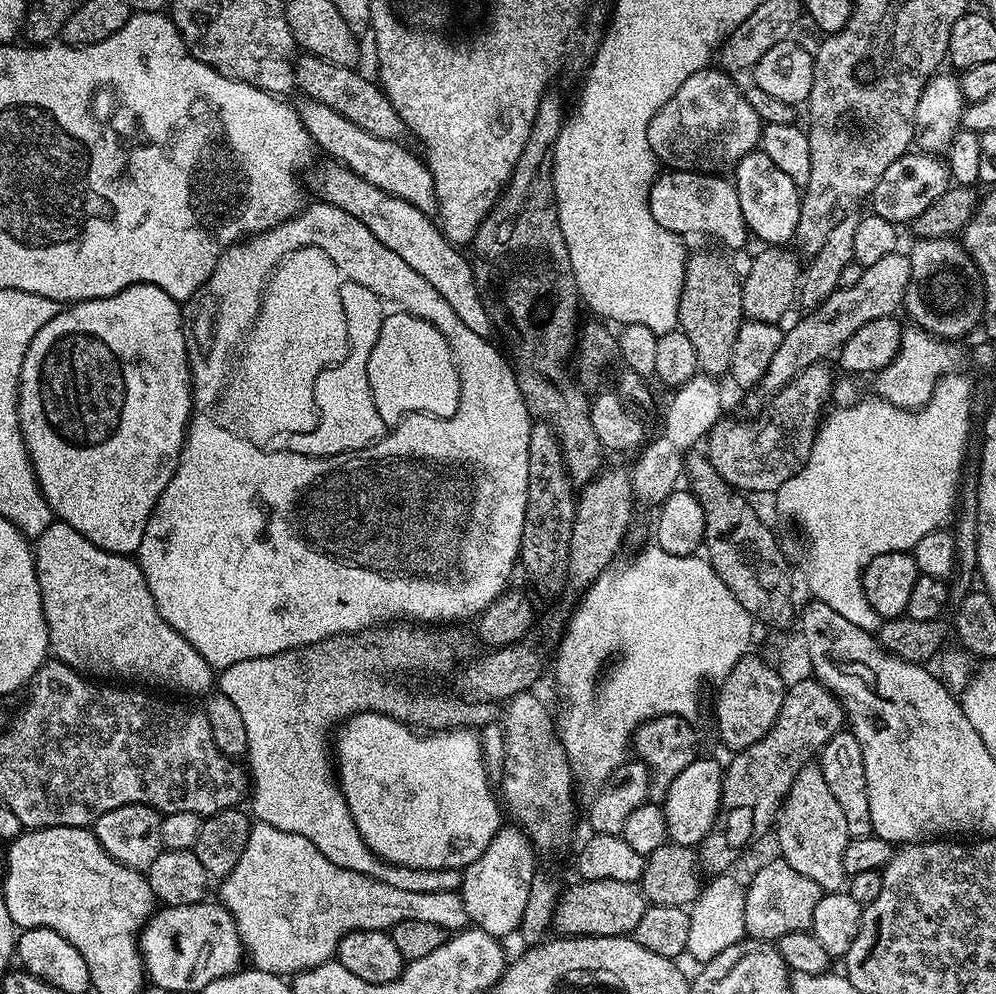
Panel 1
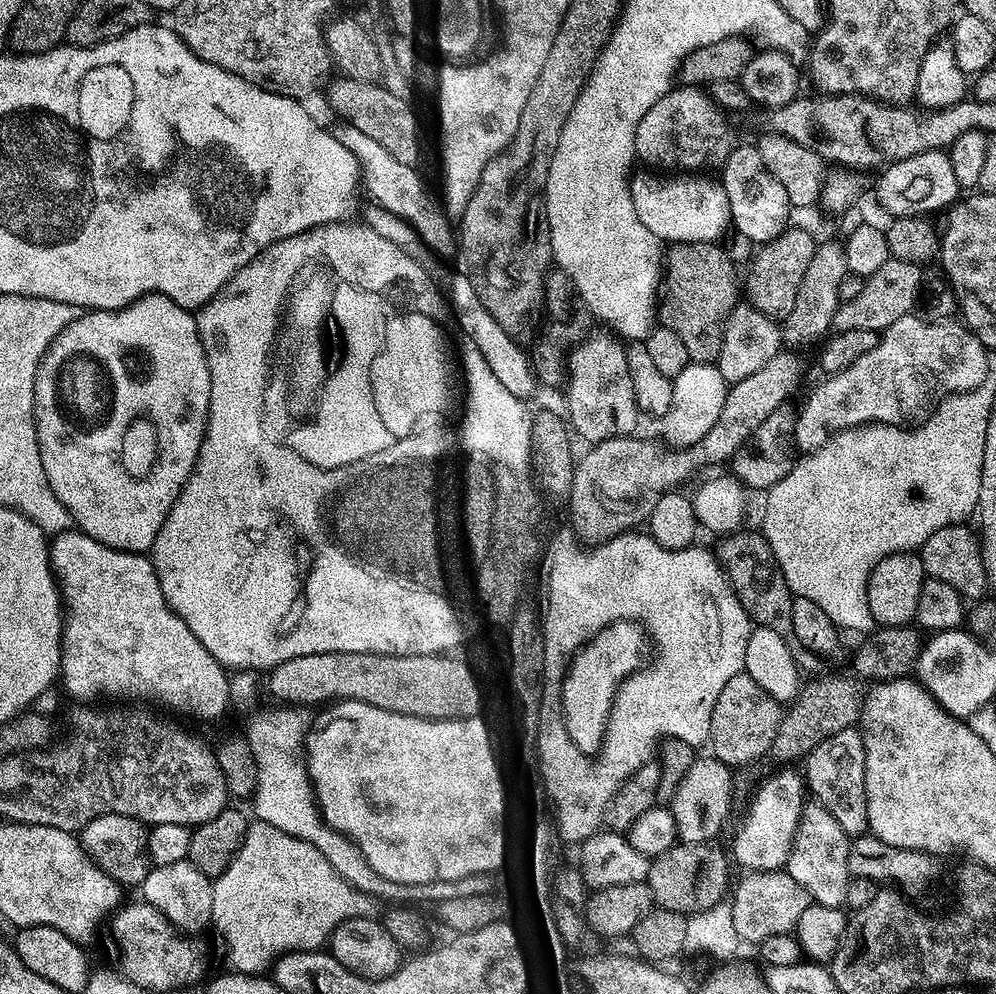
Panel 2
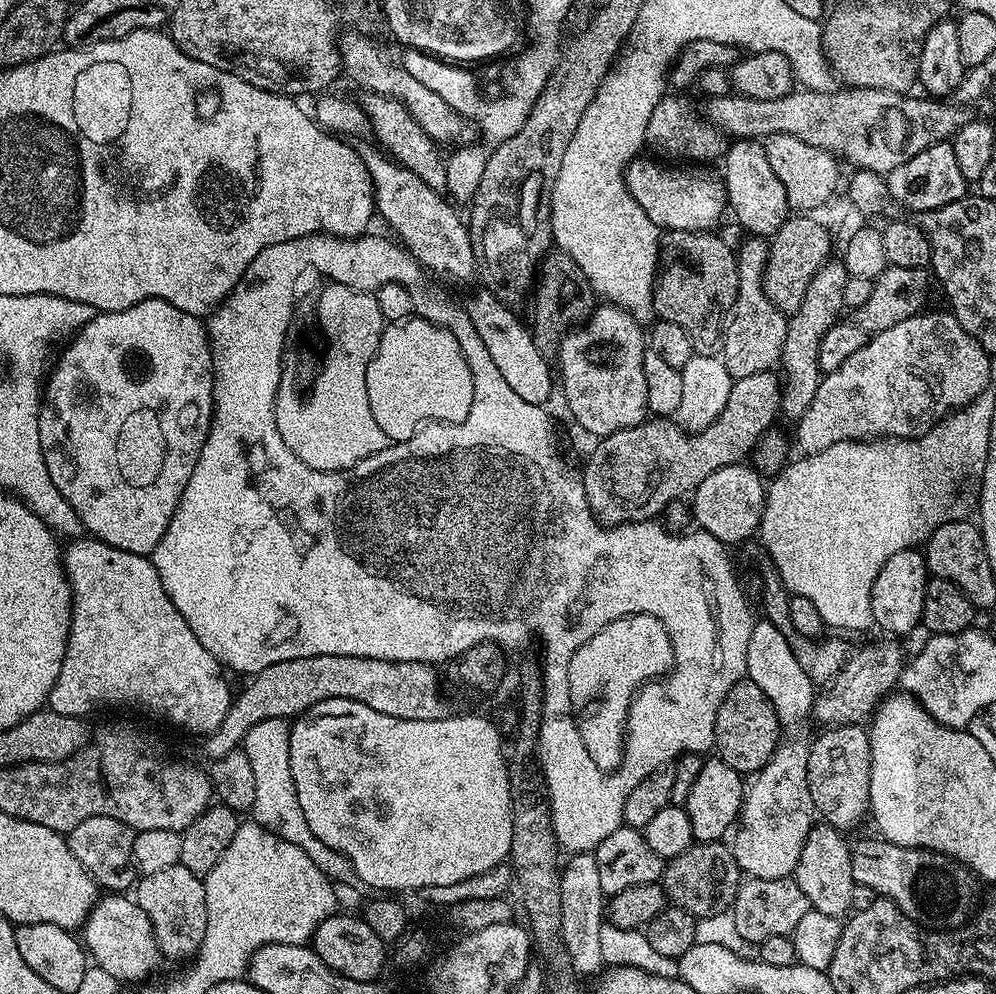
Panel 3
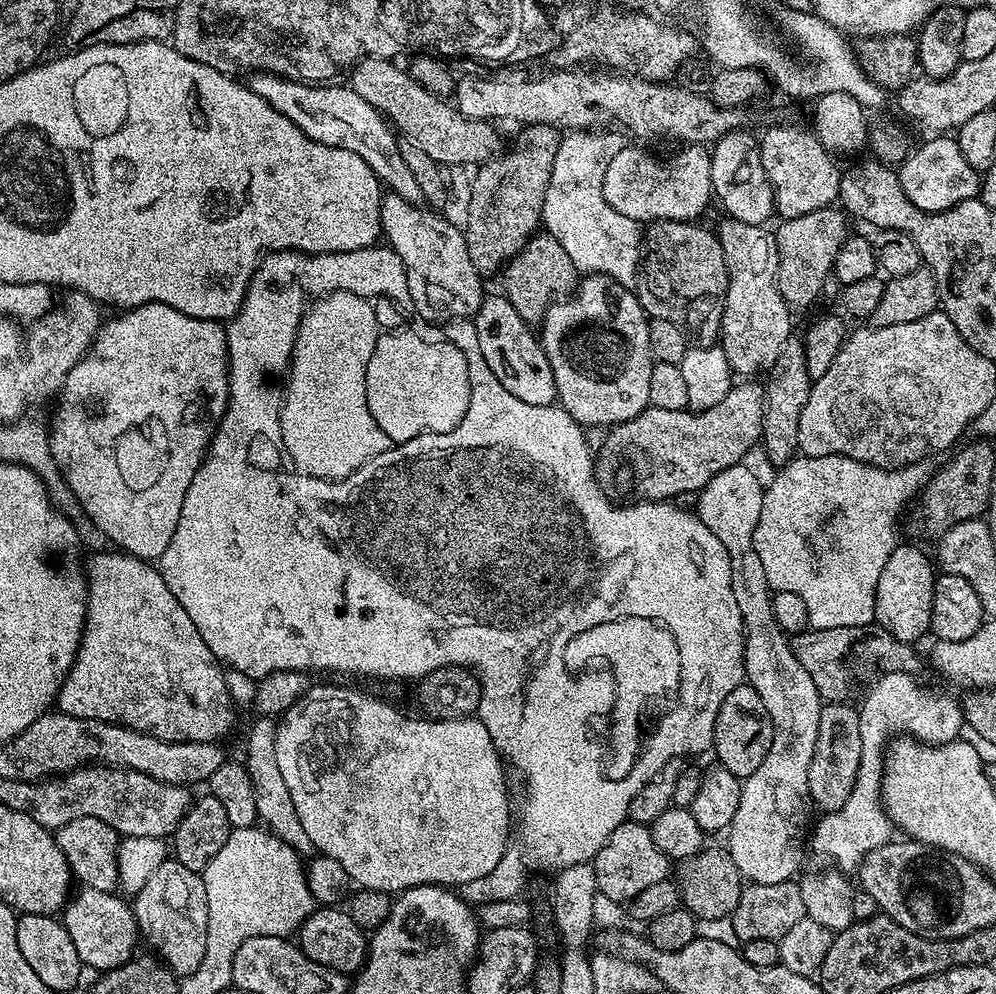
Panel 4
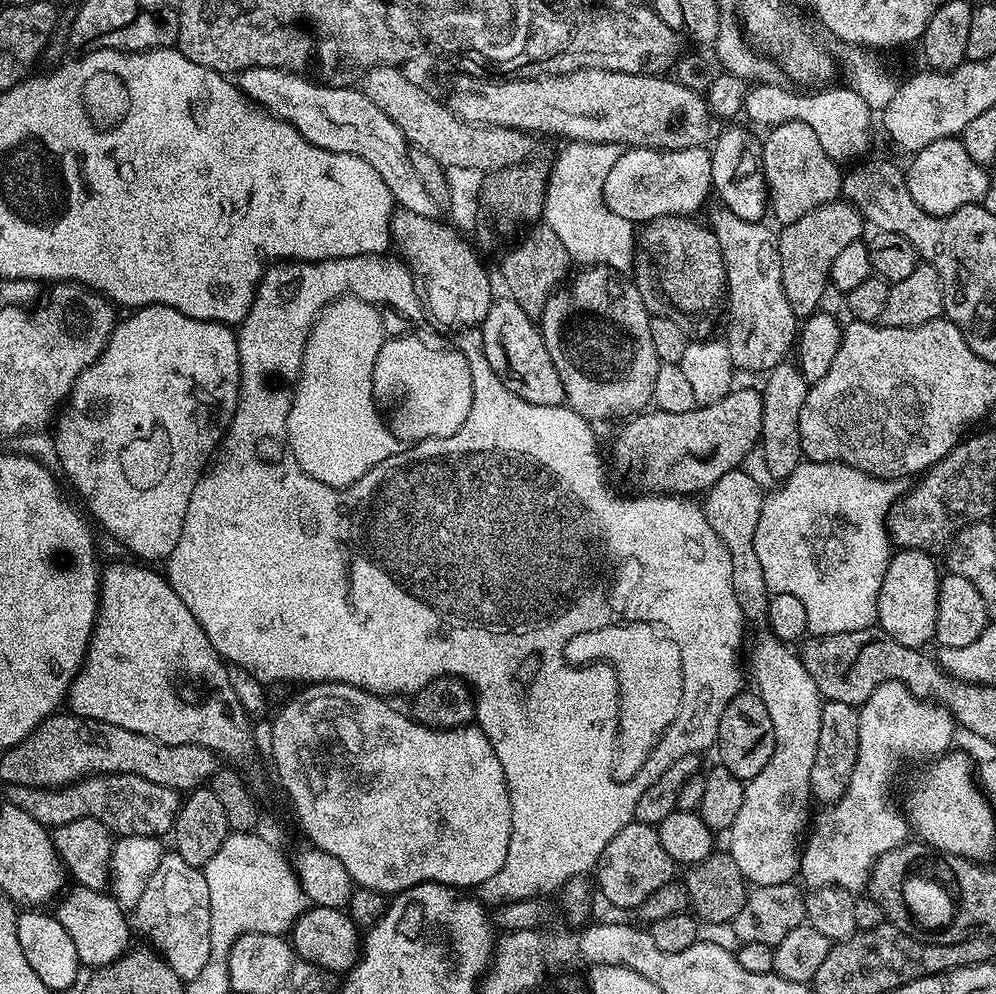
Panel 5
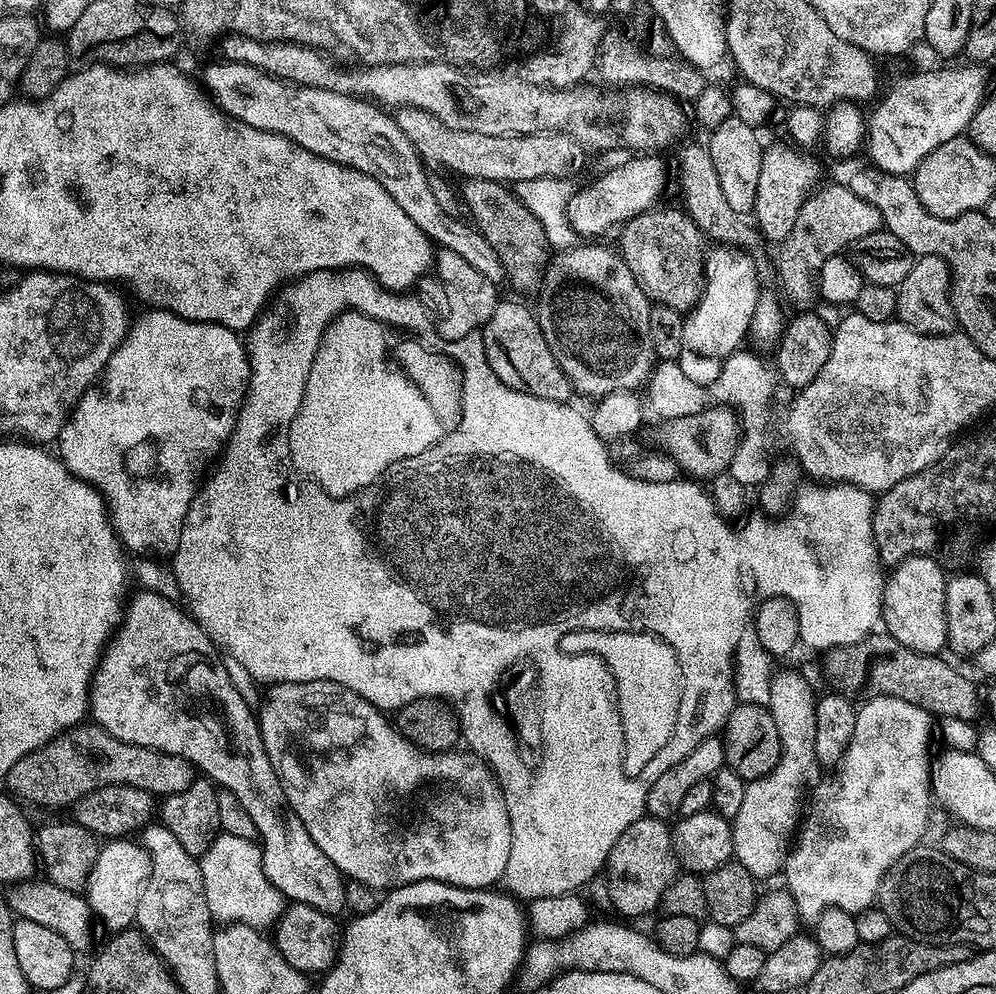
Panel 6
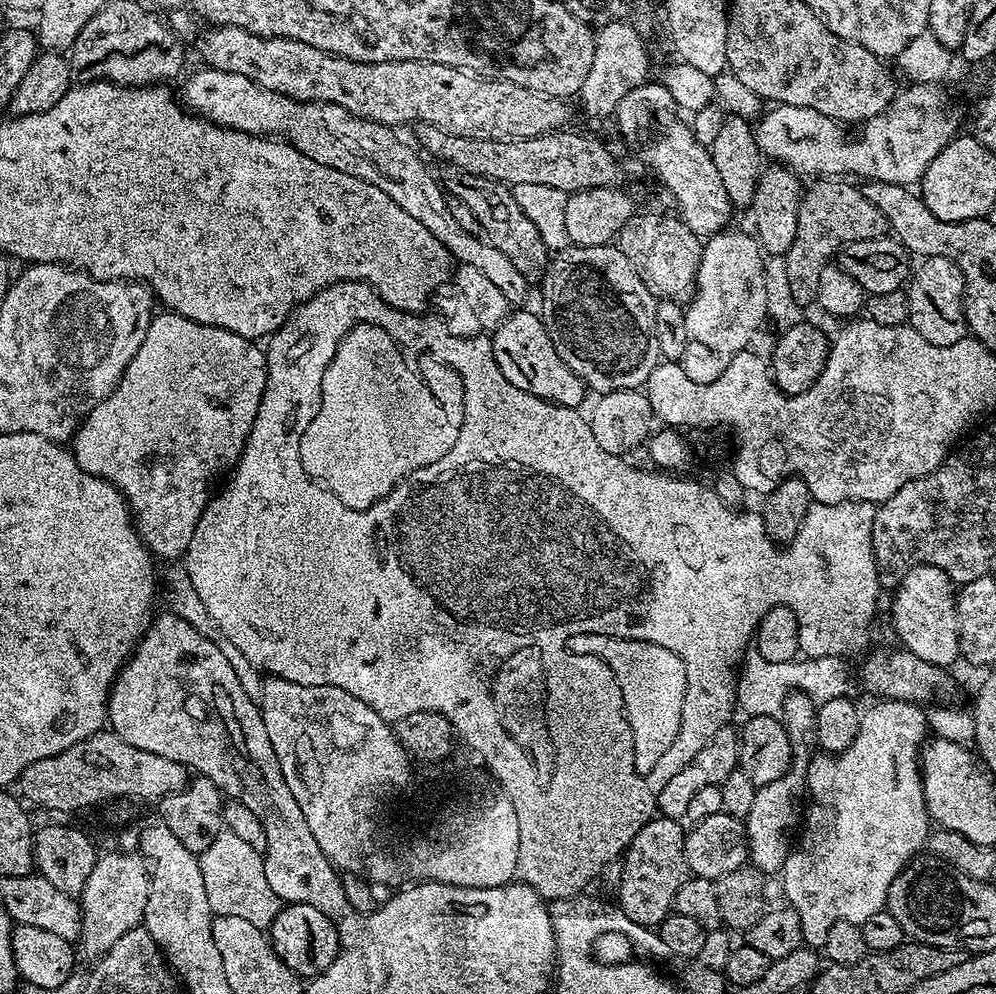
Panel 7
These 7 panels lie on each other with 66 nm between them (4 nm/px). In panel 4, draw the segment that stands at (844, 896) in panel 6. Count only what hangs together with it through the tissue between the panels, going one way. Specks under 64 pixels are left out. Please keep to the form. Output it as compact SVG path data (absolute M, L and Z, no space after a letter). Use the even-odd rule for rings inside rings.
M885 672L865 694L864 701L858 704L862 762L858 764L854 790L850 790L850 798L846 798L846 802L837 812L824 812L816 828L814 824L814 831L810 836L811 851L813 848L820 856L832 856L836 863L833 865L845 874L855 873L866 854L870 854L870 850L878 850L878 846L889 843L894 836L892 819L880 798L880 779L884 773L886 749L894 736L892 731L895 728L904 728L900 730L907 730L927 743L945 744L957 739L965 727L964 709L959 699L935 696L916 679L911 672Z

